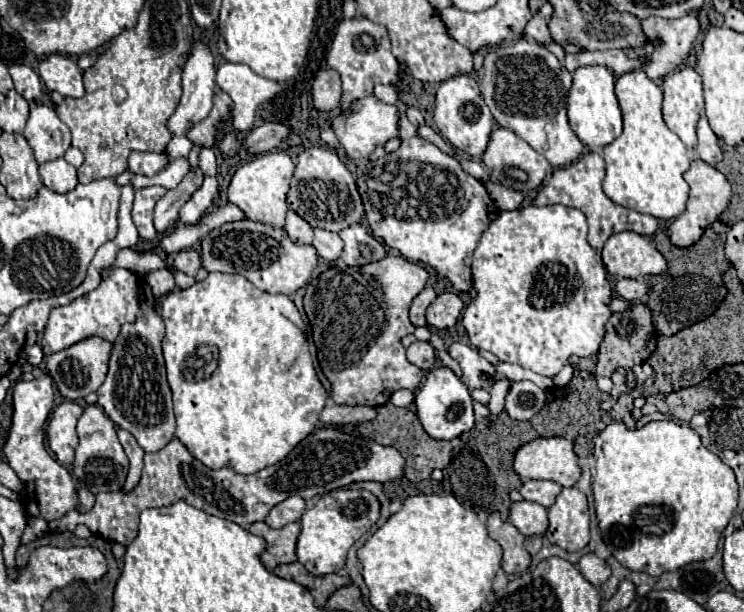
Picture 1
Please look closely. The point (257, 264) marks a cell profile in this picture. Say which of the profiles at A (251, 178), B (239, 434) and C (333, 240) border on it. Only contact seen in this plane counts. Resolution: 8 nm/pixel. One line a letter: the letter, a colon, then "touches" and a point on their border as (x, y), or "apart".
A: touches (265, 223)
B: touches (251, 282)
C: touches (316, 250)

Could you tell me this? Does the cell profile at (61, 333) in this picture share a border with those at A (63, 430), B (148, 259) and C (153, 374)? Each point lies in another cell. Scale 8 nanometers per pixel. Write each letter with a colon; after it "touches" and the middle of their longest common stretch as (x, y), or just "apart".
A: apart
B: touches (128, 269)
C: touches (136, 317)

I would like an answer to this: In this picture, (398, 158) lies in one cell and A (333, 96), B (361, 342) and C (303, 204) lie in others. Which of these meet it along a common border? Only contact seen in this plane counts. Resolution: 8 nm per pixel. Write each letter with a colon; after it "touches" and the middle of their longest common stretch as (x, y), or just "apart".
A: apart
B: touches (411, 260)
C: touches (358, 191)

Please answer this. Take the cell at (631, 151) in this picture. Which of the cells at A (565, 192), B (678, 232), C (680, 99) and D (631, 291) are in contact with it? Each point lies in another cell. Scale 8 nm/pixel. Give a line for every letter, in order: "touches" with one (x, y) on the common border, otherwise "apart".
A: touches (618, 203)
B: touches (688, 191)
C: touches (667, 125)
D: apart

